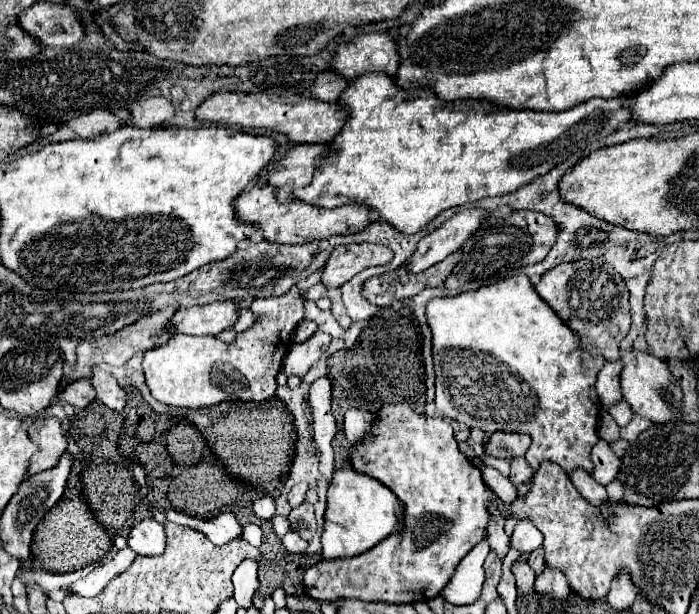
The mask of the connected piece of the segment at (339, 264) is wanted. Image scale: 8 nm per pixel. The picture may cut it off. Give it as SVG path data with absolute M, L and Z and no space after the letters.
M350 244L334 248L330 260L326 262L322 284L326 288L338 288L348 282L358 272L370 266L382 266L392 260L390 248L382 244Z

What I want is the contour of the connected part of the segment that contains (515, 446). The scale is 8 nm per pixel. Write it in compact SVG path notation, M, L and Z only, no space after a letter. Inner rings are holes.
M494 432L486 444L486 456L494 458L520 458L526 454L530 446L530 436L526 434L506 434L506 432Z

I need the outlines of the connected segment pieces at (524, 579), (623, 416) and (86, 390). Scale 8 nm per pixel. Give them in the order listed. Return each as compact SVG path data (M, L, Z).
M516 560L512 564L512 572L514 572L514 578L516 578L516 588L518 592L522 594L530 594L534 590L534 570L528 566L528 560Z
M622 400L622 402L618 402L618 404L614 404L614 406L610 406L608 408L608 412L610 412L610 416L616 420L616 424L622 428L622 426L626 426L630 420L632 420L632 416L634 416L634 412L632 412L632 408Z
M82 378L82 380L76 380L74 384L68 384L62 392L62 398L68 404L72 404L74 408L86 408L96 398L96 392L94 392L90 380Z

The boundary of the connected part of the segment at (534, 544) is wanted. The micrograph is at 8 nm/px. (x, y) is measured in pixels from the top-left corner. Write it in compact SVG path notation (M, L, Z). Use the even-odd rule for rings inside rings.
M522 520L514 528L510 546L516 548L520 554L528 554L528 552L542 546L542 532L530 520Z

